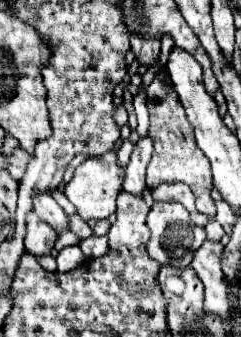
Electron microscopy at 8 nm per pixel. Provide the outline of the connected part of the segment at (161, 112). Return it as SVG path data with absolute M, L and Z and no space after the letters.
M161 72L155 76L155 80L147 86L147 106L151 114L151 126L149 126L149 136L153 138L153 158L147 166L147 188L155 188L163 182L185 182L191 186L195 198L197 198L197 208L203 214L215 216L215 204L211 198L211 168L207 164L207 156L199 150L195 144L193 128L187 122L185 110L171 88L171 80L167 72Z

